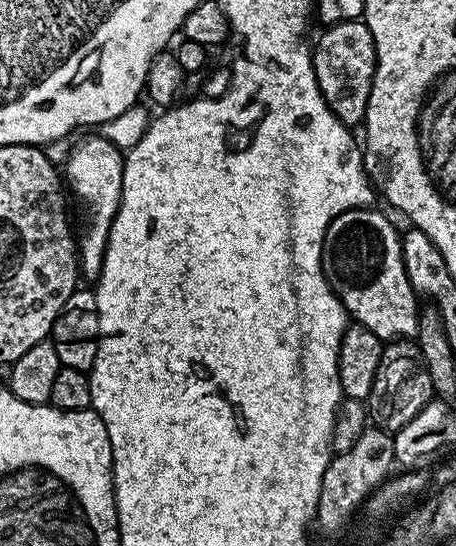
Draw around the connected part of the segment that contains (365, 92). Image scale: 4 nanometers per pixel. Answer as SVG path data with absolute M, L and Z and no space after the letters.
M363 19L343 20L323 29L320 45L312 52L312 65L320 93L330 106L332 113L343 124L360 126L364 123L366 106L376 73L376 47L370 30Z

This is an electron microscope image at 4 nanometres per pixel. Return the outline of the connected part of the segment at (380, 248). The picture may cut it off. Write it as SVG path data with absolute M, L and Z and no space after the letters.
M369 206L366 208L351 208L342 214L338 214L334 218L334 222L330 222L330 226L326 230L326 238L324 239L324 253L322 254L322 266L324 267L324 277L327 278L329 286L332 288L332 293L344 303L344 310L355 323L361 324L366 330L370 330L378 339L385 342L394 340L402 340L405 338L415 337L418 326L420 325L420 312L416 308L416 300L418 301L418 294L412 289L412 283L408 281L406 274L406 266L402 258L402 246L400 241L402 239L401 233L396 233L396 228L383 216L380 212L375 212L375 207Z

